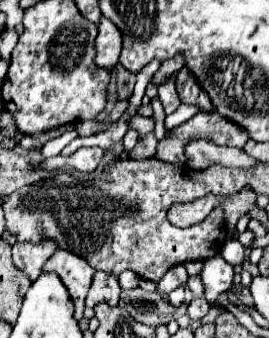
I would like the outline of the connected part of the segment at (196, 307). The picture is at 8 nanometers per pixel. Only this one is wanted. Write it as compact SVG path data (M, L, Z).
M193 298L191 304L189 304L187 314L189 314L189 318L193 318L193 320L201 320L201 318L209 312L209 308L211 308L211 304L207 304L205 298Z

